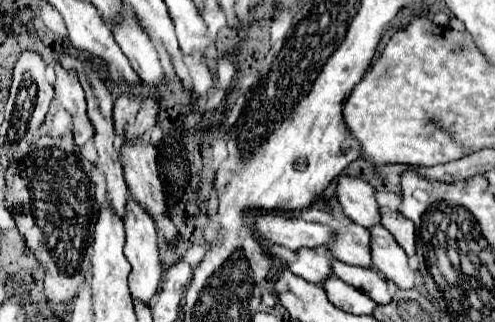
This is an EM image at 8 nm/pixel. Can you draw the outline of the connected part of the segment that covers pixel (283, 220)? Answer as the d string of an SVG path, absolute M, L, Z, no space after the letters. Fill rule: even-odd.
M284 213L256 215L256 227L270 243L288 247L292 251L298 251L302 247L328 245L336 235L332 227L308 223L300 217L286 217Z

